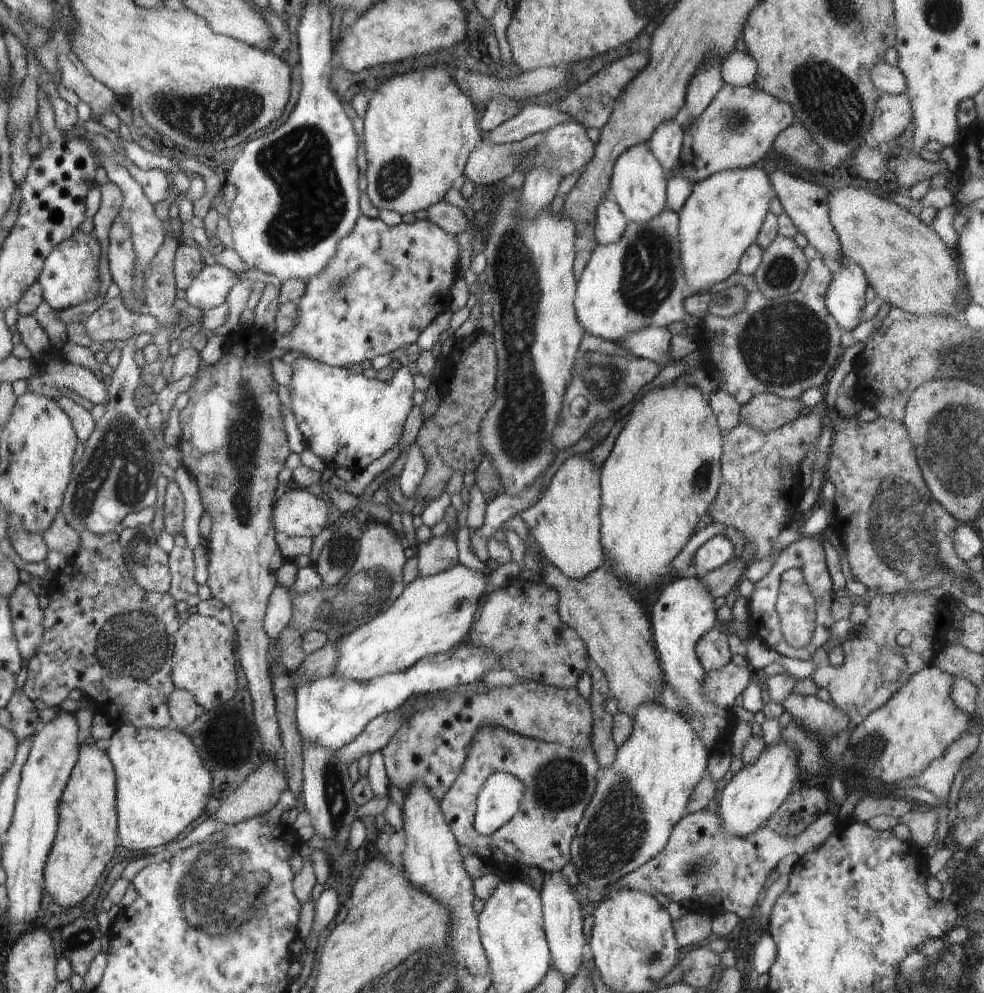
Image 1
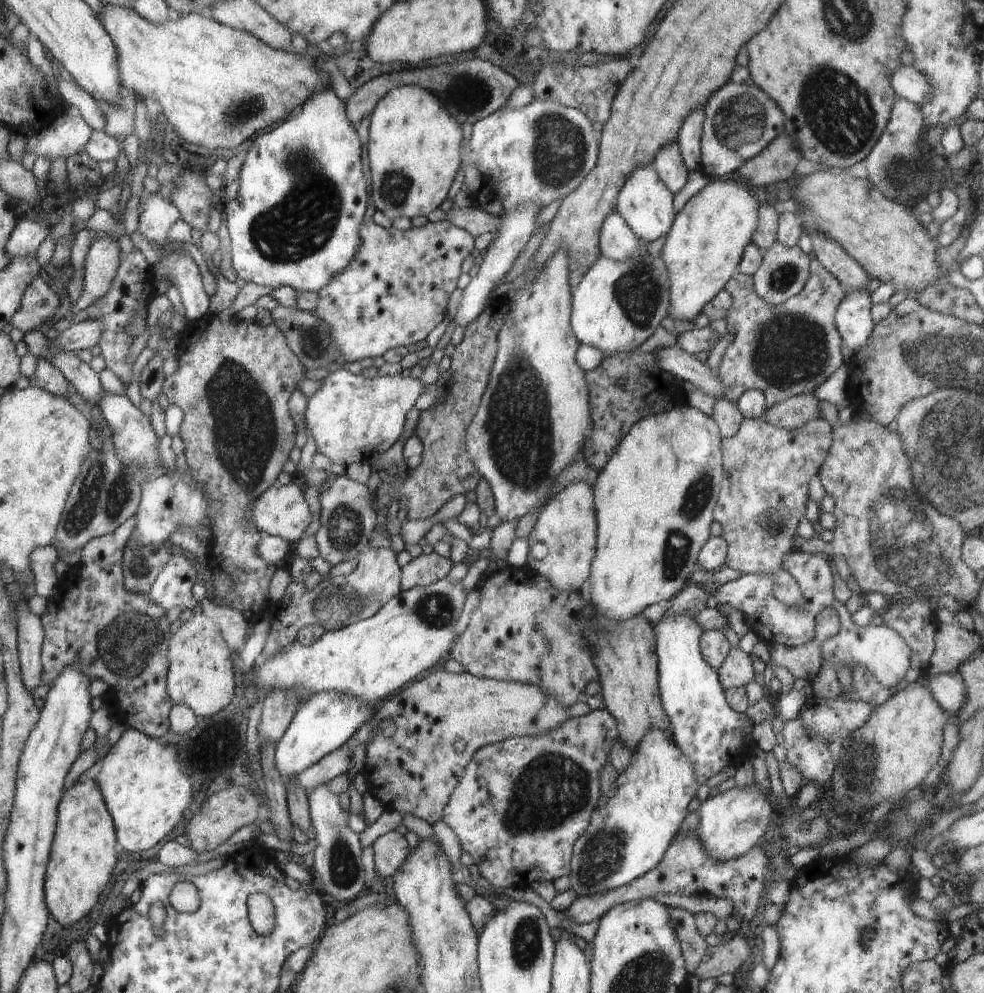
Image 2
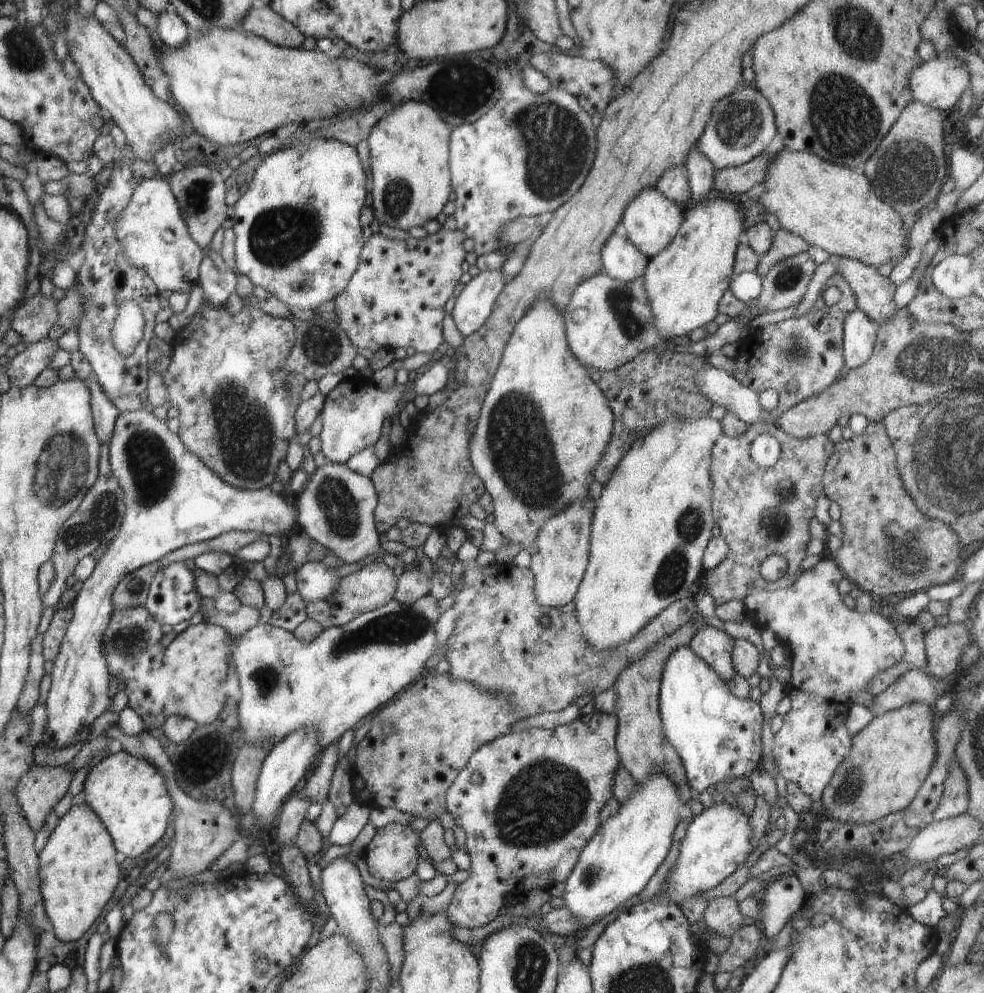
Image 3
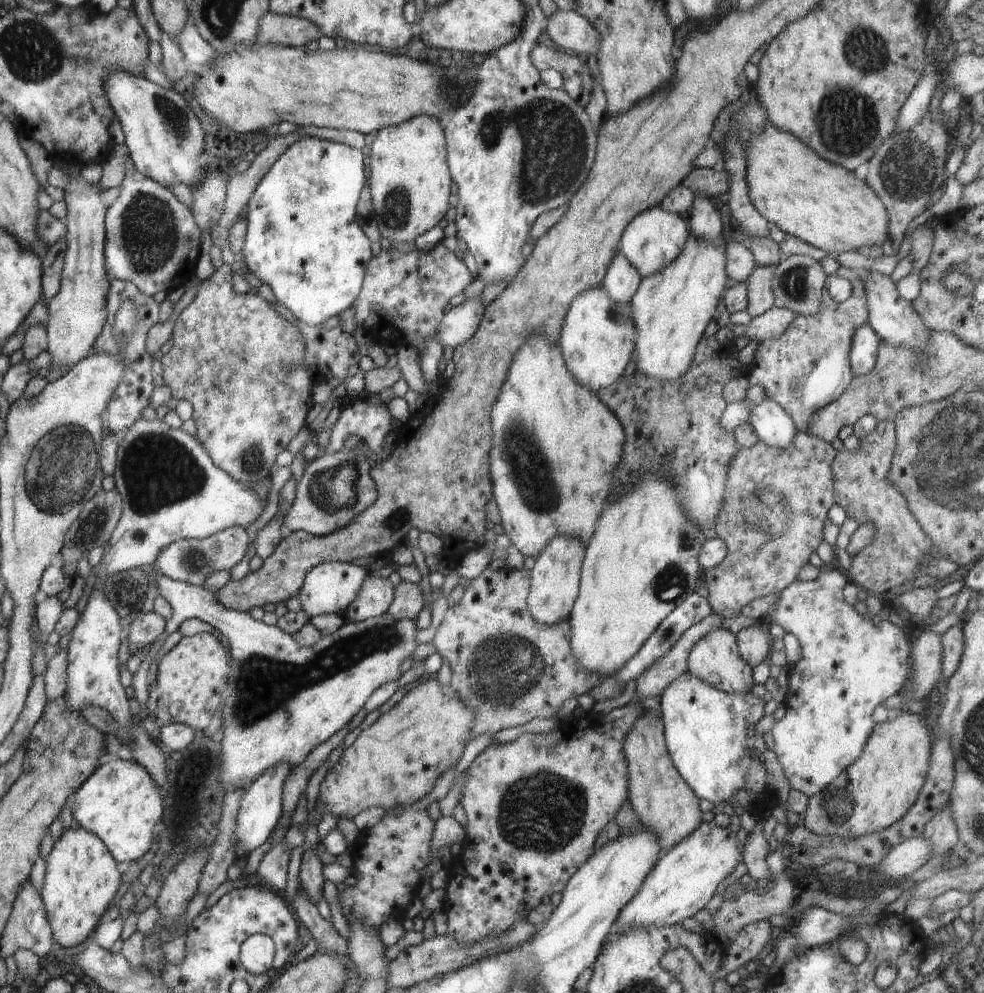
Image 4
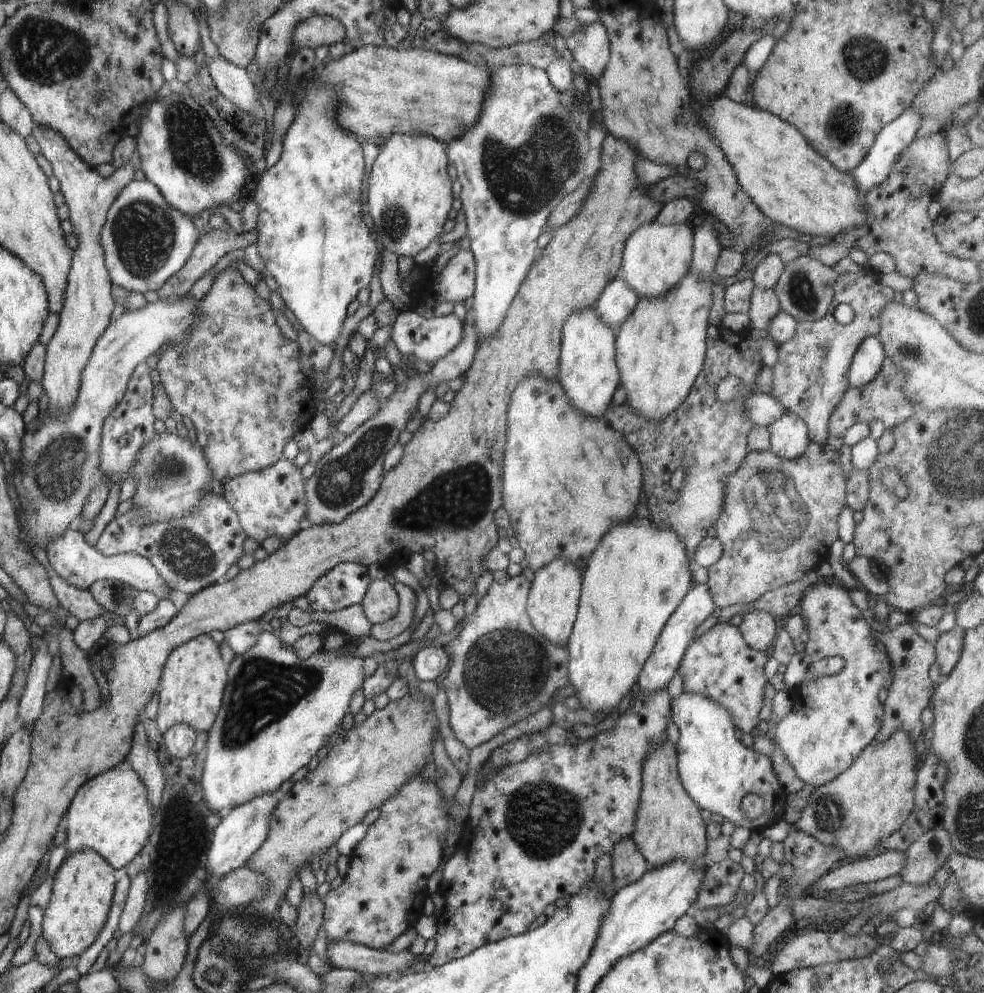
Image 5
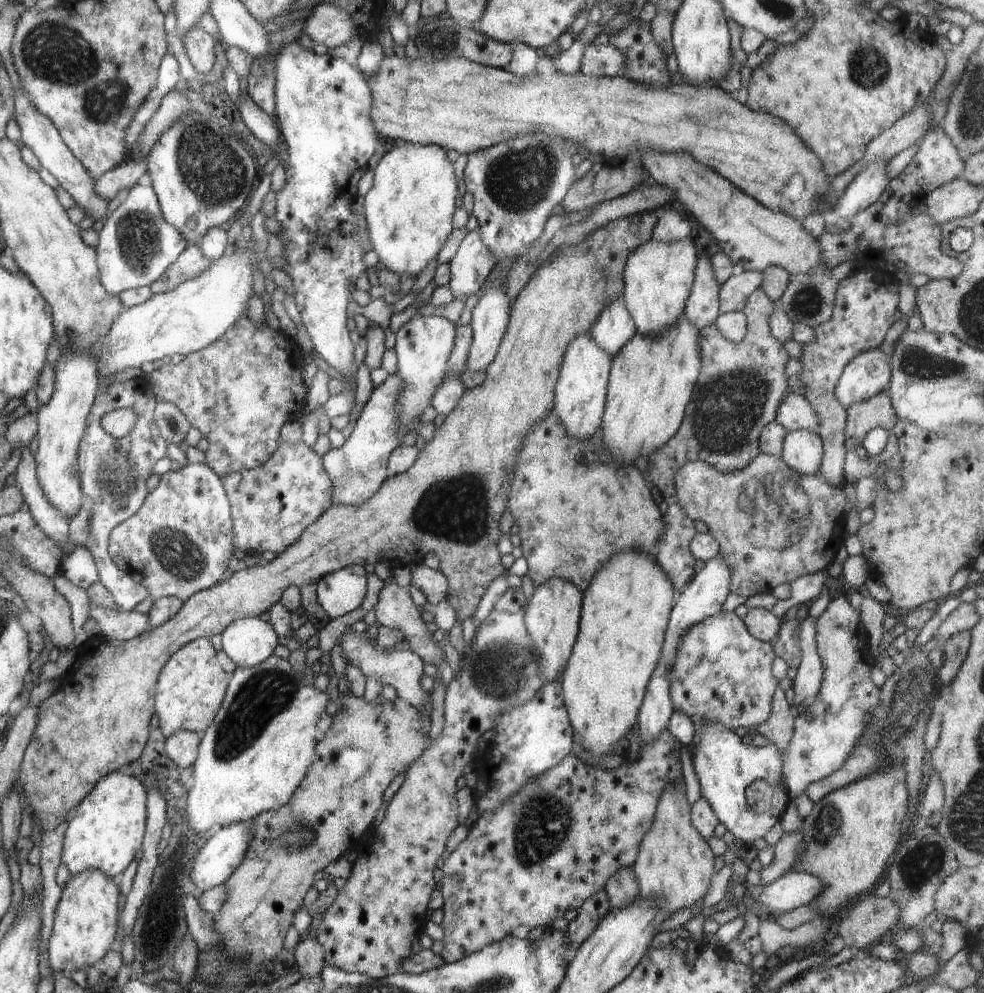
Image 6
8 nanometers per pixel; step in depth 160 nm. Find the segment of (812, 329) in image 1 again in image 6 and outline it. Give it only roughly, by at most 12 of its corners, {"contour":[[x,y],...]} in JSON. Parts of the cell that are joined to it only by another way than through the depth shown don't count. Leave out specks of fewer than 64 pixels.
{"contour":[[876,265],[841,279],[830,320],[802,345],[819,471],[844,485],[844,367],[880,347],[900,280]]}

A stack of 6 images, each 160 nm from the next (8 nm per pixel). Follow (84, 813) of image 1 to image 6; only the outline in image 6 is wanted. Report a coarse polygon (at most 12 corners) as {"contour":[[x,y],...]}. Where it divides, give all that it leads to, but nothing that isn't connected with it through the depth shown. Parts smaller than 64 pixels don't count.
{"contour":[[72,875],[56,906],[52,971],[84,970],[116,942],[120,890]]}

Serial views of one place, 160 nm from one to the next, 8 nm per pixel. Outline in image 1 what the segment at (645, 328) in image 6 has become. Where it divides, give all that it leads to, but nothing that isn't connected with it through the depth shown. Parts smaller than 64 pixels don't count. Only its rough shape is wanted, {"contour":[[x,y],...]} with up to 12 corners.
{"contour":[[649,145],[617,158],[609,197],[628,223],[666,208],[667,179]]}

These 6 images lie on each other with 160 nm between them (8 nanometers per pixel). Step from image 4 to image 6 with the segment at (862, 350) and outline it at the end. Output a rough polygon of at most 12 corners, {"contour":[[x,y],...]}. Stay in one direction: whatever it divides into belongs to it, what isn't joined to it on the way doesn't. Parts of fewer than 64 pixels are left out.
{"contour":[[865,350],[844,367],[835,397],[848,408],[886,389],[891,360]]}

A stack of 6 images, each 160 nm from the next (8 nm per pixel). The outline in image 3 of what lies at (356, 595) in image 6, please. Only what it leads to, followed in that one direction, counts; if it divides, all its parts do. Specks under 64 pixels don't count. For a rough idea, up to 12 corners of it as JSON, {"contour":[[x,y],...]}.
{"contour":[[322,561],[295,570],[306,604],[327,600],[341,579]]}

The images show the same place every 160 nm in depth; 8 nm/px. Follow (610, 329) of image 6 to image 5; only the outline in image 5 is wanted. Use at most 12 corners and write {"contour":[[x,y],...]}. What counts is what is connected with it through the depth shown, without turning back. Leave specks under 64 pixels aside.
{"contour":[[618,274],[594,308],[614,331],[638,299]]}

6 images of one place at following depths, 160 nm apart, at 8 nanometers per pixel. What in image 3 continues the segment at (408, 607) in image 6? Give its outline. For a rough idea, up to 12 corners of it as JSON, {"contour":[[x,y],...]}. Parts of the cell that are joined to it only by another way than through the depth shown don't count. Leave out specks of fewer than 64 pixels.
{"contour":[[372,561],[326,600],[337,627],[395,598],[396,574]]}

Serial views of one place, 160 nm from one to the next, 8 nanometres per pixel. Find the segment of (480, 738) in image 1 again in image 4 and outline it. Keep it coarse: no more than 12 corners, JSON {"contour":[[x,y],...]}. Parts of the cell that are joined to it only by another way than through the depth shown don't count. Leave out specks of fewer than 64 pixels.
{"contour":[[644,698],[488,745],[465,769],[448,936],[480,943],[563,892],[628,800]]}

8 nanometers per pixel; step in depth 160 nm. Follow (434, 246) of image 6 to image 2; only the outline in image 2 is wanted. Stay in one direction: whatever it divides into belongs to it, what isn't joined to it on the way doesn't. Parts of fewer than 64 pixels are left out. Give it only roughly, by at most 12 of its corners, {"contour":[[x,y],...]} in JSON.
{"contour":[[422,86],[370,113],[370,195],[427,216],[461,168],[458,122]]}

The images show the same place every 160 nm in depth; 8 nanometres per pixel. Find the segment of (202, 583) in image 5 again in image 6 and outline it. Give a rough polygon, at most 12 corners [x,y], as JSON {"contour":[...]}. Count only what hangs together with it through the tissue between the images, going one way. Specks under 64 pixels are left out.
{"contour":[[204,463],[160,470],[109,536],[152,599],[213,587],[232,506]]}

